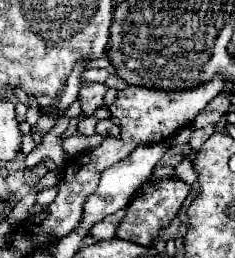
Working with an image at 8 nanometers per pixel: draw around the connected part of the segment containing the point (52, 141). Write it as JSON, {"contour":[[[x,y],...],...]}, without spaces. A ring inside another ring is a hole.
{"contour":[[[76,100],[76,102],[72,104],[72,108],[68,108],[68,114],[64,114],[62,118],[56,120],[56,124],[48,130],[46,138],[42,140],[42,144],[25,156],[25,164],[34,166],[34,164],[38,164],[38,162],[44,162],[46,158],[54,160],[56,164],[62,164],[62,162],[68,158],[66,150],[62,148],[62,138],[64,138],[64,132],[66,132],[66,128],[68,128],[70,116],[78,116],[78,114],[80,114],[80,106],[82,106],[80,100]]]}

